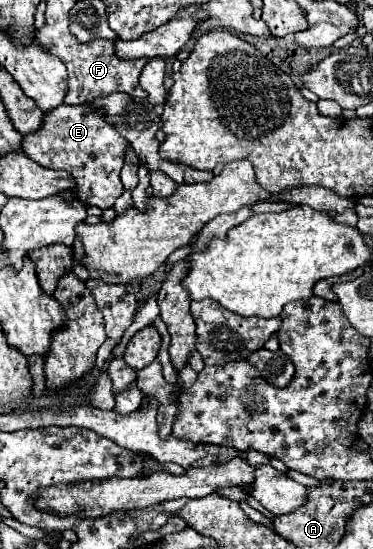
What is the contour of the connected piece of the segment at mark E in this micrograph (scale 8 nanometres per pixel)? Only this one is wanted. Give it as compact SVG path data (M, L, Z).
M59 105L43 113L43 125L35 133L27 133L21 141L27 157L43 167L63 169L75 177L75 193L79 201L97 205L99 209L113 207L115 199L123 193L119 171L123 167L123 153L127 139L121 137L111 123L101 117L101 111L81 105Z

